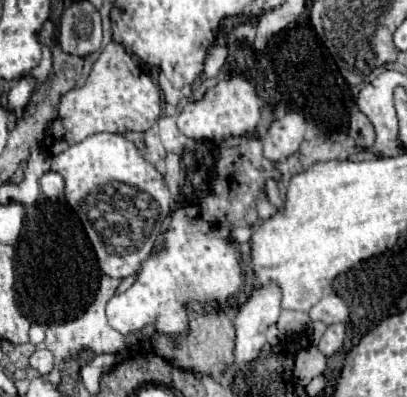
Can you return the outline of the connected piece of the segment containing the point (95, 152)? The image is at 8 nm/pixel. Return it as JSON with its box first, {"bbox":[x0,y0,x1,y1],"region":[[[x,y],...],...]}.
{"bbox":[52,134,170,278],"region":[[[94,134],[86,140],[70,146],[66,152],[52,158],[52,170],[64,178],[64,198],[72,210],[78,210],[78,218],[82,218],[82,226],[92,242],[96,252],[100,270],[110,278],[126,278],[138,270],[146,252],[150,254],[154,242],[160,238],[164,218],[170,210],[170,192],[162,174],[150,166],[144,154],[130,142],[124,134]]]}

